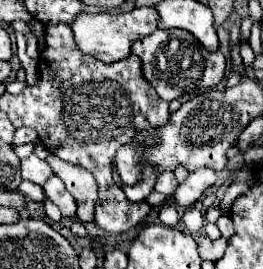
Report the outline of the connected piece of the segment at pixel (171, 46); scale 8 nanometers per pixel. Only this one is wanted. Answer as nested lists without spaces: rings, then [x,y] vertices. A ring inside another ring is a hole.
[[[178,28],[156,30],[154,34],[150,34],[142,40],[136,40],[132,46],[132,54],[142,58],[144,78],[156,88],[158,96],[166,102],[188,94],[192,90],[192,82],[194,82],[194,88],[216,88],[222,82],[222,54],[220,54],[220,50],[208,52],[186,30],[178,30]]]

